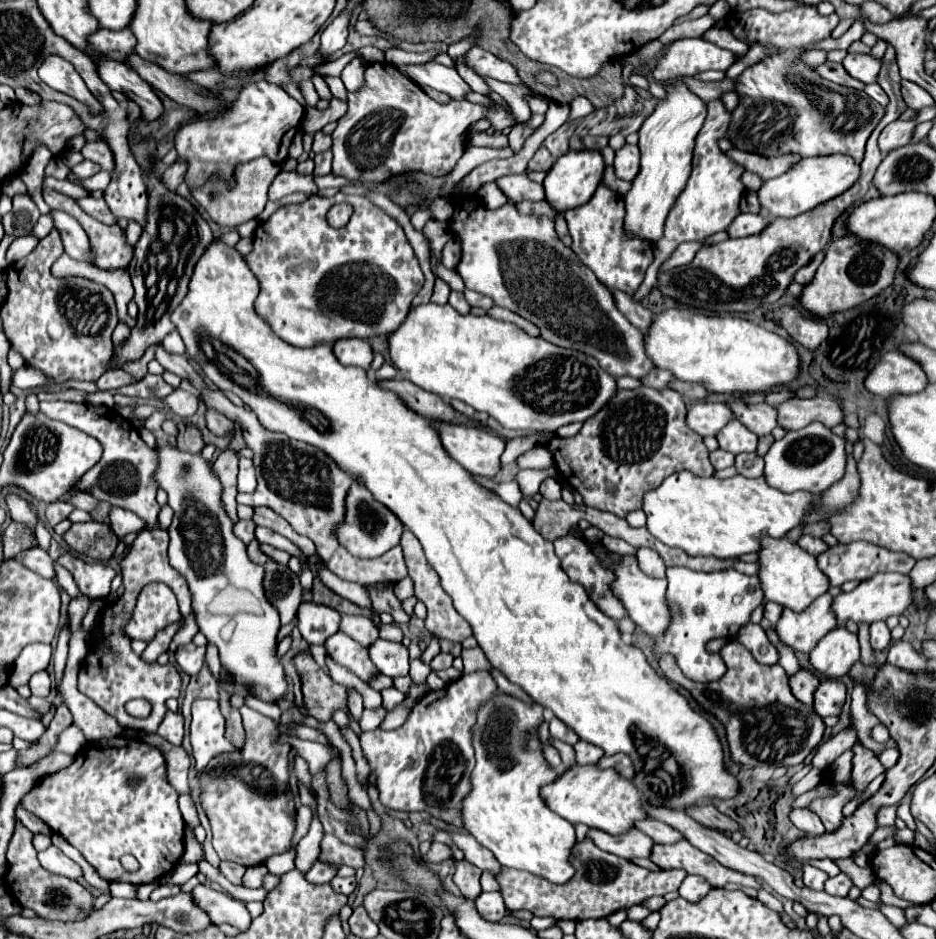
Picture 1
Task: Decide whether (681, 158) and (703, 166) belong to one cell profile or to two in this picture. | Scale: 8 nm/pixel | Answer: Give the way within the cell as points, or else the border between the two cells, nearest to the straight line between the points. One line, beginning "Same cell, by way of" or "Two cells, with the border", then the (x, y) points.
Two cells, with the border (663, 236), (667, 214), (674, 206), (678, 195), (683, 191), (690, 178), (695, 138), (704, 126), (704, 121), (707, 117), (707, 104)

